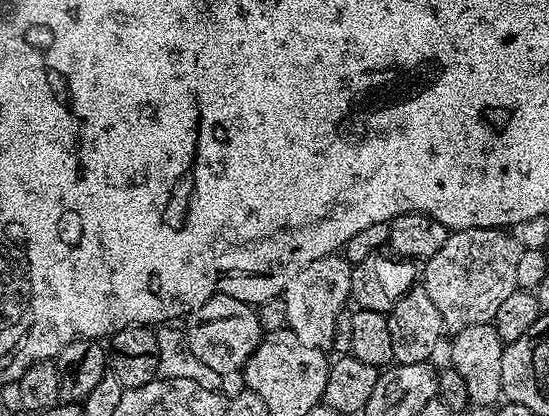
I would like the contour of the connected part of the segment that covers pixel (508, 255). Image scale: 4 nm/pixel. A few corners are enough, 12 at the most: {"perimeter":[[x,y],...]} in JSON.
{"perimeter":[[458,229],[423,265],[446,330],[488,325],[517,290],[505,229]]}

